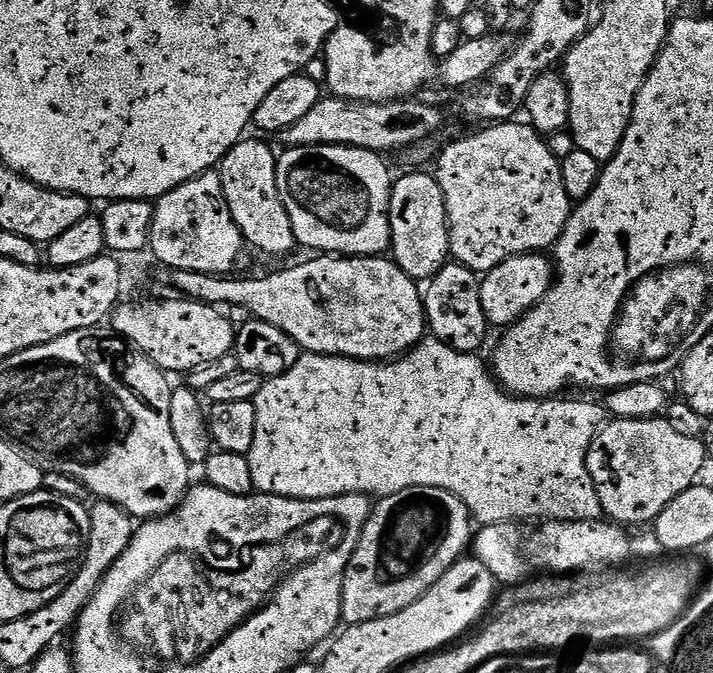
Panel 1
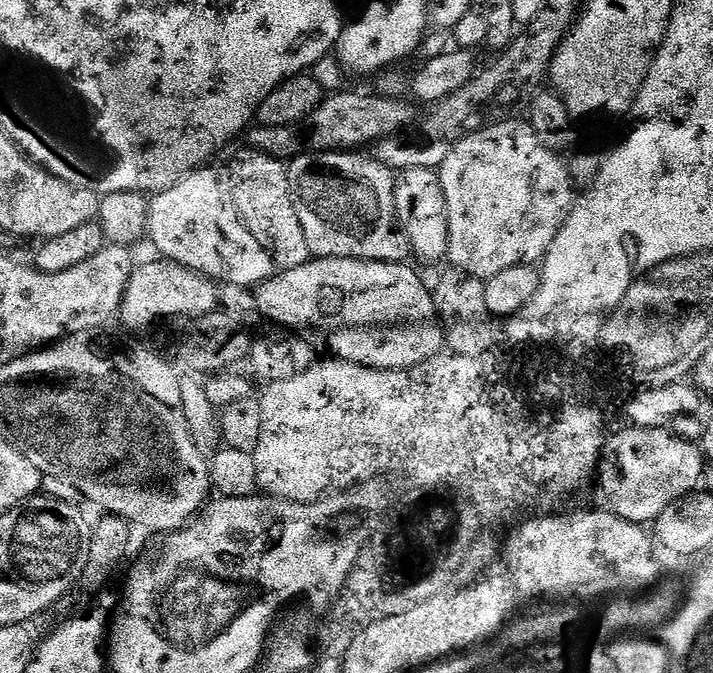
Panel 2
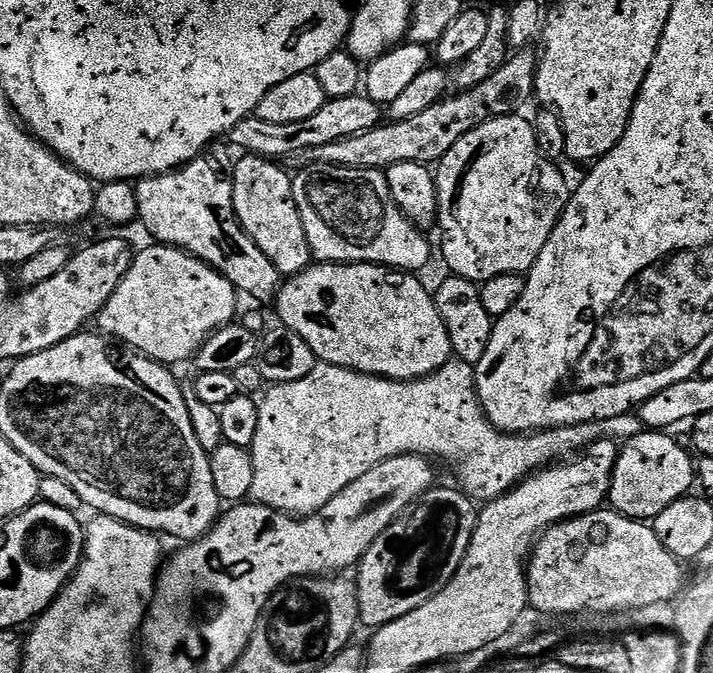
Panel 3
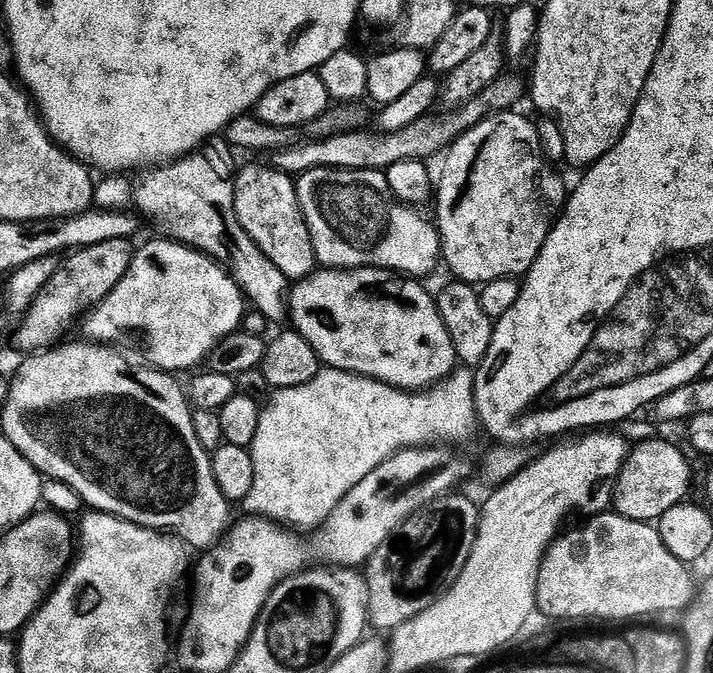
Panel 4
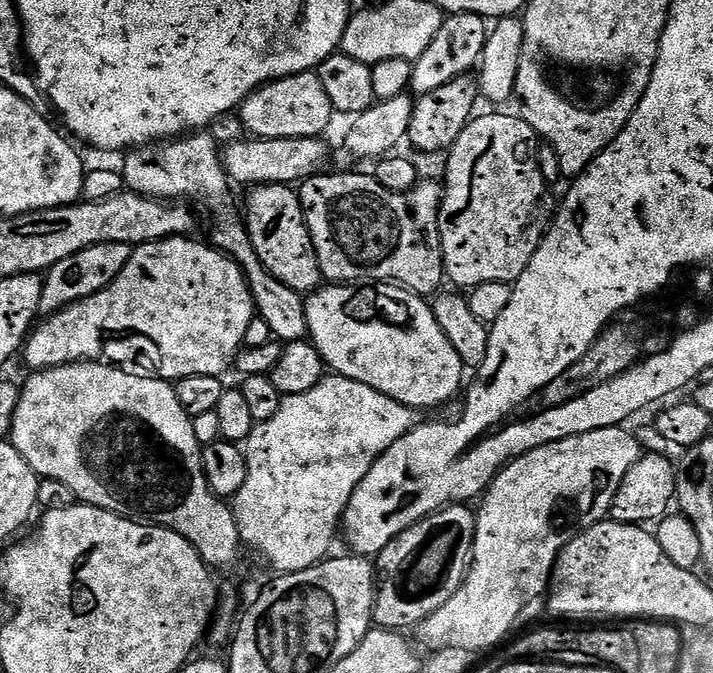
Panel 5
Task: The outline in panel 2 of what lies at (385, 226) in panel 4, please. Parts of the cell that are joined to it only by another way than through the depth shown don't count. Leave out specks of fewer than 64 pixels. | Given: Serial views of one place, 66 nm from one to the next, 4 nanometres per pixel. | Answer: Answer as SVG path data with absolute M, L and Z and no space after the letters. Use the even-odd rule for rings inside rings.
M356 150L335 152L307 152L295 156L287 165L290 194L298 222L302 222L302 234L306 234L306 246L310 246L313 257L358 258L359 260L387 260L400 262L409 255L408 241L396 223L394 173L382 166L371 155L360 156Z

